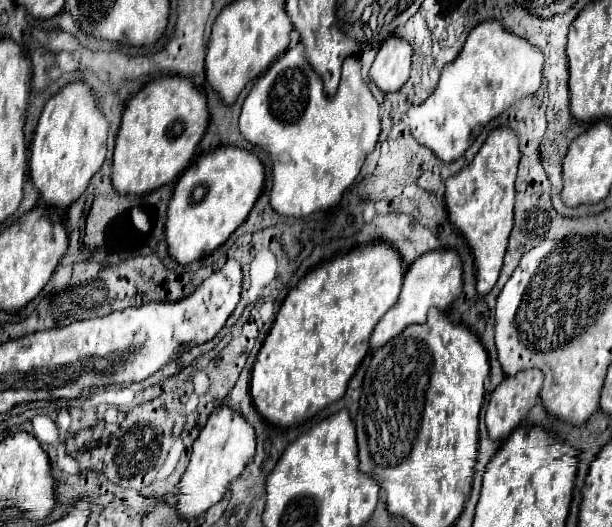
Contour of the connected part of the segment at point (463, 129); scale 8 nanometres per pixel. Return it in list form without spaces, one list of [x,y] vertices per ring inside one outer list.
[[[486,20],[480,22],[470,34],[468,40],[458,54],[458,58],[442,68],[440,80],[436,84],[436,90],[418,106],[412,106],[408,110],[408,122],[412,136],[426,148],[430,148],[442,162],[454,162],[458,160],[470,144],[478,138],[478,134],[484,130],[484,126],[498,118],[502,112],[506,112],[512,104],[526,96],[534,96],[542,84],[542,70],[544,70],[544,54],[536,46],[532,46],[528,40],[508,32],[502,28],[498,20]]]

